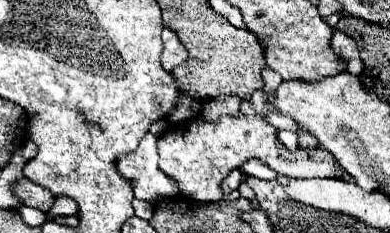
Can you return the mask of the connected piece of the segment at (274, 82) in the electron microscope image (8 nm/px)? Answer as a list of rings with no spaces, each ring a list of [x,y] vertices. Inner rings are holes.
[[[266,68],[266,70],[264,70],[262,78],[264,78],[264,92],[268,92],[268,94],[272,94],[272,92],[280,86],[280,82],[282,82],[280,74],[276,74],[276,72],[274,72],[274,70],[270,70],[270,68]]]

